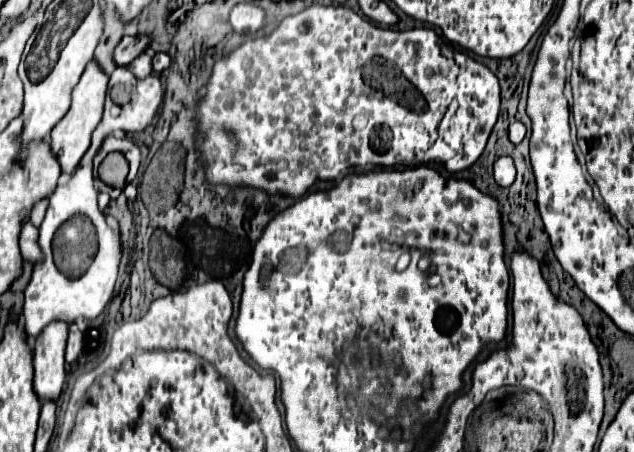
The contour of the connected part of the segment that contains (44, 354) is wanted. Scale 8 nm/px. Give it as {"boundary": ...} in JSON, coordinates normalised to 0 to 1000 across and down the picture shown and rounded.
{"boundary":[[[98,712],[76,717],[54,765],[54,867],[69,894],[69,885],[91,885],[101,841],[101,765],[104,765],[107,721]]]}

